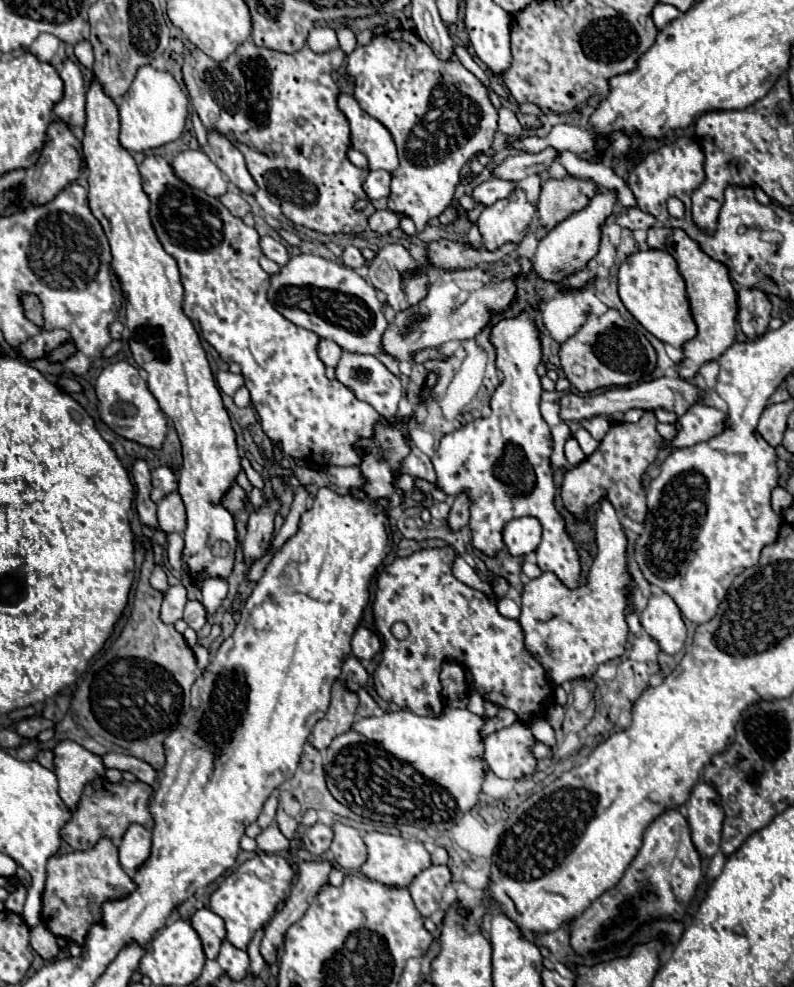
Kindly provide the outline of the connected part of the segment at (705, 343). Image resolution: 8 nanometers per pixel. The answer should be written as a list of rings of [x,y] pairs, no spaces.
[[[651,228],[649,234],[651,236],[647,236],[647,244],[661,244],[661,234],[665,236],[661,248],[665,248],[677,260],[679,272],[683,274],[683,278],[687,282],[691,314],[695,318],[699,332],[693,340],[689,340],[683,346],[685,360],[679,364],[679,376],[685,380],[691,380],[705,362],[717,360],[725,352],[725,348],[729,348],[729,344],[735,342],[735,338],[737,338],[737,290],[731,282],[731,276],[729,276],[729,270],[725,268],[725,264],[707,256],[701,250],[701,246],[687,236],[685,230],[681,230],[681,228],[671,228],[671,230],[669,228]]]

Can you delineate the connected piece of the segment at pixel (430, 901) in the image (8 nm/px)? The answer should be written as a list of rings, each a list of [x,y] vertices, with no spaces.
[[[429,866],[411,882],[409,892],[421,916],[427,918],[441,908],[441,896],[449,882],[451,882],[449,866]]]

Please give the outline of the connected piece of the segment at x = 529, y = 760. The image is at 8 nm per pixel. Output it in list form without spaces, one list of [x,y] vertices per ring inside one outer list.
[[[515,722],[513,726],[487,736],[485,760],[499,778],[531,776],[537,766],[537,758],[531,752],[535,742],[531,730]]]

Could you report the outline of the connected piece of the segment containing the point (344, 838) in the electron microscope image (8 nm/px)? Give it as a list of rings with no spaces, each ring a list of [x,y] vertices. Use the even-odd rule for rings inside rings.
[[[335,822],[333,832],[335,832],[331,844],[333,862],[345,870],[359,870],[361,864],[365,864],[365,856],[367,856],[367,848],[359,830]]]

